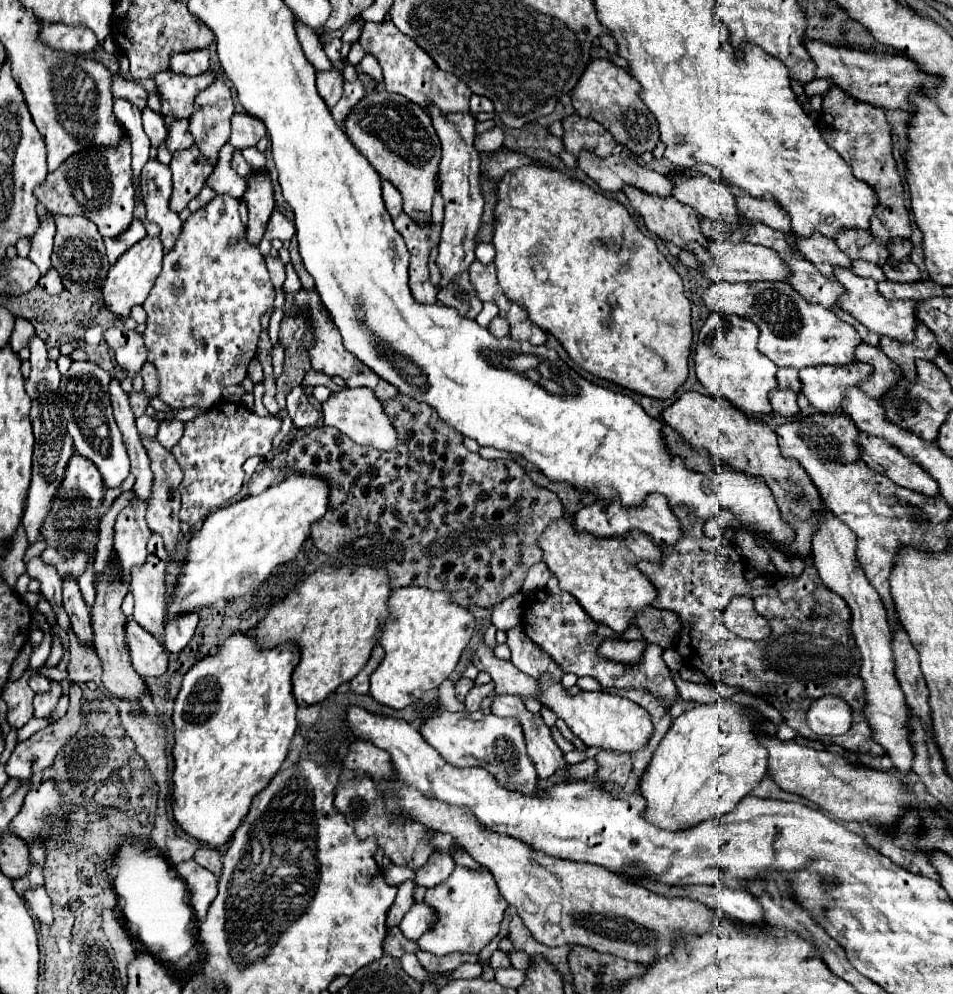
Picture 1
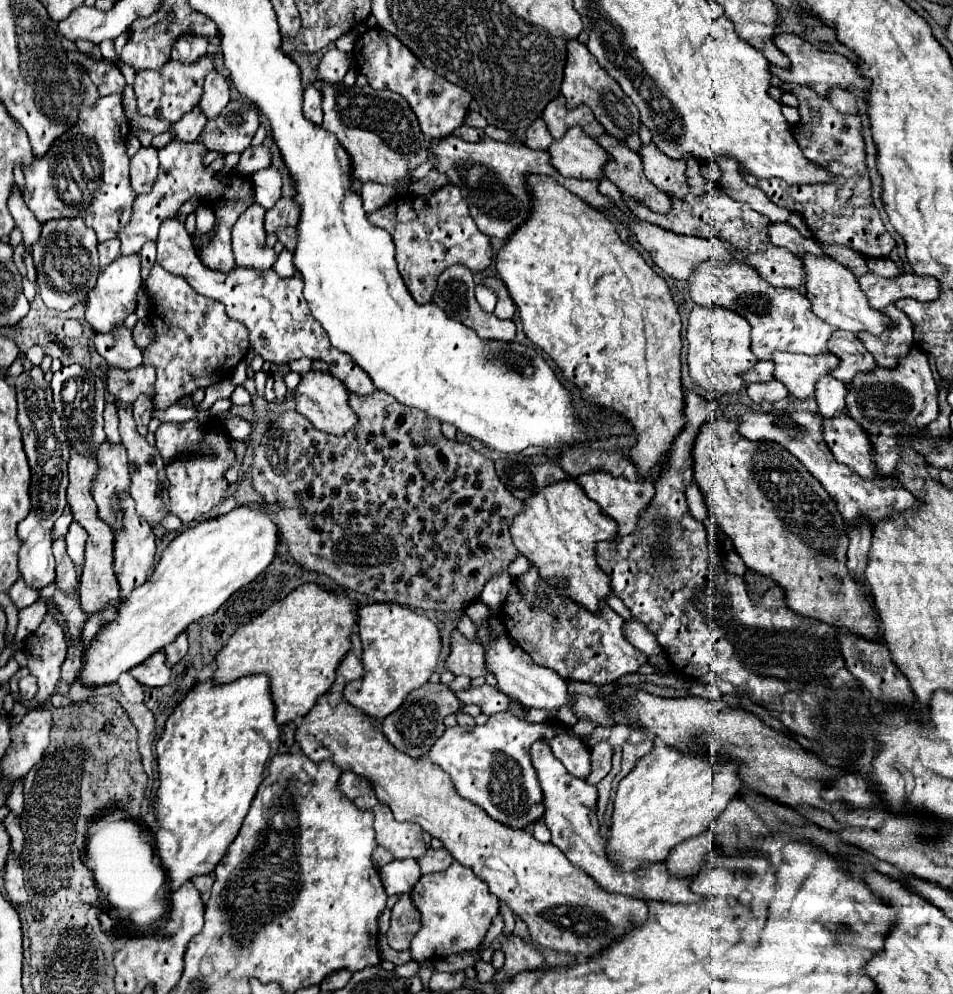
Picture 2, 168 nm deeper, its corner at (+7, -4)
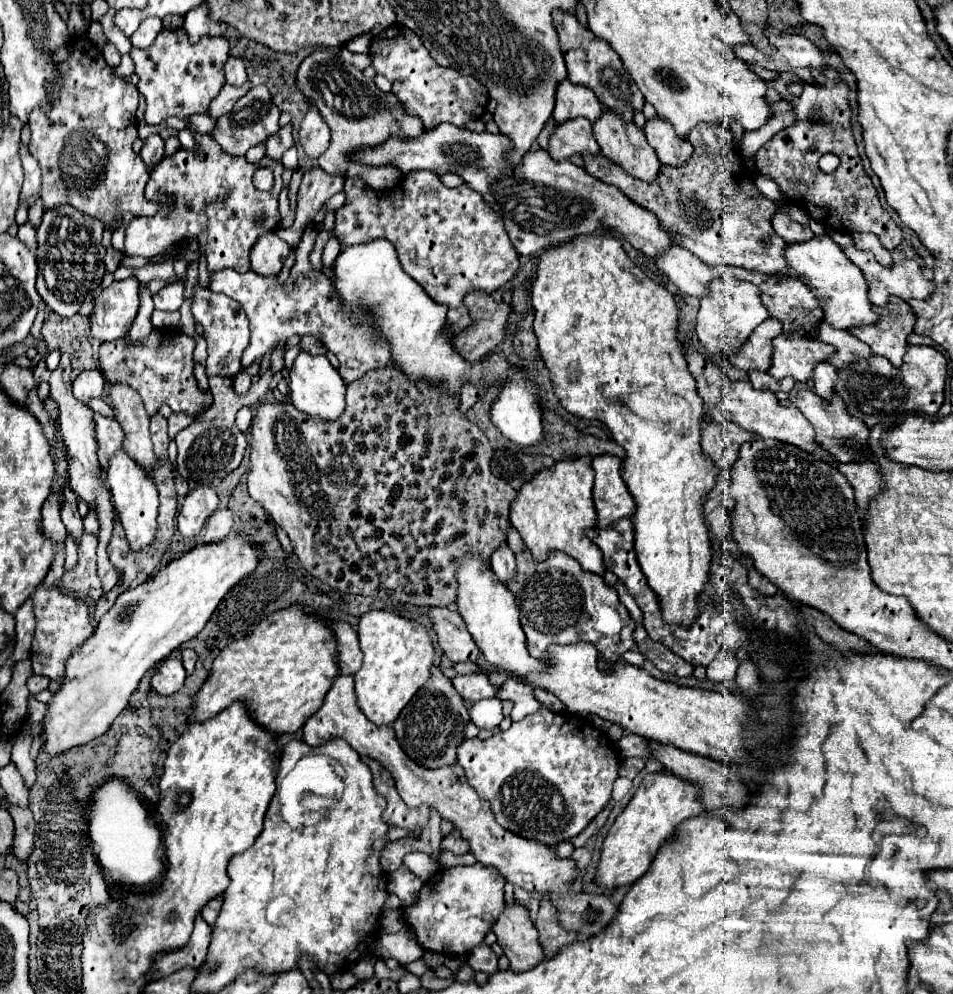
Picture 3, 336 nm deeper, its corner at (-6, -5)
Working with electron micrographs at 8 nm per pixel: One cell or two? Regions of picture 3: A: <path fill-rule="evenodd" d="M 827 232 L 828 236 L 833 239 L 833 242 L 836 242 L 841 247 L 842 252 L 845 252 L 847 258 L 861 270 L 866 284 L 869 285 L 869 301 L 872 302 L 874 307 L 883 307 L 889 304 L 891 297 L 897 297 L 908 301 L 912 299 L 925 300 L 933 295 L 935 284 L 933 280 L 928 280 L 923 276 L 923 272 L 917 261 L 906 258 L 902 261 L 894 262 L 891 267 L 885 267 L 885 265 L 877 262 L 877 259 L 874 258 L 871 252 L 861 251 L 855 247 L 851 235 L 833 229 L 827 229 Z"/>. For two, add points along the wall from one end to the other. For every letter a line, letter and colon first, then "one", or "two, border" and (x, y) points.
A: one

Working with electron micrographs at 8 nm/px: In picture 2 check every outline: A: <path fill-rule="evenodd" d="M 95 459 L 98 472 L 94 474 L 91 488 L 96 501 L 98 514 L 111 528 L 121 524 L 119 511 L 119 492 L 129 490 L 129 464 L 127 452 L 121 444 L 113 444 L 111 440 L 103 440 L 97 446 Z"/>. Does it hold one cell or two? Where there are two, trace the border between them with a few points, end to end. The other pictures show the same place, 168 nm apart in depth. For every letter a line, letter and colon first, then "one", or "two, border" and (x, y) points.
A: one

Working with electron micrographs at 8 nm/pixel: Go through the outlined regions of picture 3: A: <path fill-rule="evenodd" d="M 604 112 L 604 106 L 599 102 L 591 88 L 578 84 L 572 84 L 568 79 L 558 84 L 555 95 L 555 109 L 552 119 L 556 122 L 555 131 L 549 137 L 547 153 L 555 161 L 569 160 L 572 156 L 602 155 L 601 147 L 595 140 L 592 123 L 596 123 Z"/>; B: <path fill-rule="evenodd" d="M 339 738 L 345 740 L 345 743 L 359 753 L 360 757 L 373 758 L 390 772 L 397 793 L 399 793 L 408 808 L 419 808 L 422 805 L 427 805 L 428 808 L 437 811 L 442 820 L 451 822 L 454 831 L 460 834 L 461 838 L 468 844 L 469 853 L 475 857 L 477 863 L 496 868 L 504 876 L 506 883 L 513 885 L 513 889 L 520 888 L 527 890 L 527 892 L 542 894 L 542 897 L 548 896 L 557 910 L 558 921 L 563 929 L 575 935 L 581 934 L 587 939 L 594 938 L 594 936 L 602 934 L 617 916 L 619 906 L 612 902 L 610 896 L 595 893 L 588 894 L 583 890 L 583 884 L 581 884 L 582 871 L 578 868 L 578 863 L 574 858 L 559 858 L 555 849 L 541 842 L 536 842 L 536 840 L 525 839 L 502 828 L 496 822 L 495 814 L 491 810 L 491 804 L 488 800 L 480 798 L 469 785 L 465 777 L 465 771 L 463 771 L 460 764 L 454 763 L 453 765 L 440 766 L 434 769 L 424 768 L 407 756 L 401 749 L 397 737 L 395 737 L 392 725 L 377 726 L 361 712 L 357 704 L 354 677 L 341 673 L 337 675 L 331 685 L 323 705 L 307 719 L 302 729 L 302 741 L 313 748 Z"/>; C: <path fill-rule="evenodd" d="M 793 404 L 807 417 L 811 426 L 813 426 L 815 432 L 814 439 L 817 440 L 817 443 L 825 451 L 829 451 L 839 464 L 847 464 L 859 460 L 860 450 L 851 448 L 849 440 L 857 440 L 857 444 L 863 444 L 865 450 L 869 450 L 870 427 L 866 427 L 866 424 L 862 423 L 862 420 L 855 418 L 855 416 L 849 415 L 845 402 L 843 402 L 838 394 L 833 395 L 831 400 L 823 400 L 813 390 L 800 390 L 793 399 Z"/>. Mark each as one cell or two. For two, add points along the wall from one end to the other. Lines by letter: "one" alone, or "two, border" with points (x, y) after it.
A: two, border (591, 123), (586, 118), (579, 116), (556, 124)
B: one
C: one

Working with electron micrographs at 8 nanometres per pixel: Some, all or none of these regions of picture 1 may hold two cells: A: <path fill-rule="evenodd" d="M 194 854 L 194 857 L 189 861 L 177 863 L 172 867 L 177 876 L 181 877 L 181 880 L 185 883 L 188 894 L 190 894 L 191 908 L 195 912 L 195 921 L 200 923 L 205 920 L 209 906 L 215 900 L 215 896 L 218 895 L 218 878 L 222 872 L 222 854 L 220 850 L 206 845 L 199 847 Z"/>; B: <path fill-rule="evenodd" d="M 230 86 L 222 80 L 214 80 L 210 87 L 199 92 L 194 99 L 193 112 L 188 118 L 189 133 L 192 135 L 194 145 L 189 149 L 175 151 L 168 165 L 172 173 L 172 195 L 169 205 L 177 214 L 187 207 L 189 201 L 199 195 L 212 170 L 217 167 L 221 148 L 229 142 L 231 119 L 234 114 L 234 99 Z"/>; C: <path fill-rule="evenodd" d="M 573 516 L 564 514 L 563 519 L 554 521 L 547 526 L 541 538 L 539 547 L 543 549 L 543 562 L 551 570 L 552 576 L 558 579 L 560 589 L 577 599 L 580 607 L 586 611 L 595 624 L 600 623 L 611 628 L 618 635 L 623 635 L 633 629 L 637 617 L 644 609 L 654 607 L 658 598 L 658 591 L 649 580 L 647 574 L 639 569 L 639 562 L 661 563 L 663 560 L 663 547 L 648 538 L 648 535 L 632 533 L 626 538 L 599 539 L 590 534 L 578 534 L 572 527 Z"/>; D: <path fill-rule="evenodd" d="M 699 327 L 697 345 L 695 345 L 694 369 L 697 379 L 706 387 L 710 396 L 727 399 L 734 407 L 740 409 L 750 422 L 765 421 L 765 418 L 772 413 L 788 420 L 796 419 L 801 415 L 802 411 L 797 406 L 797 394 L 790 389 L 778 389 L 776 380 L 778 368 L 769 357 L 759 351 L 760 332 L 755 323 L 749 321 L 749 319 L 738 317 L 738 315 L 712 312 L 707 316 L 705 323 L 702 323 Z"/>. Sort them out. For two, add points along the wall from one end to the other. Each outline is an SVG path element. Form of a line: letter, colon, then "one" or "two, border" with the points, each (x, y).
A: two, border (192, 859), (198, 861), (218, 877)
B: two, border (194, 143), (199, 155), (212, 169)
C: one
D: two, border (777, 389), (775, 388), (769, 394), (769, 404), (772, 412)

